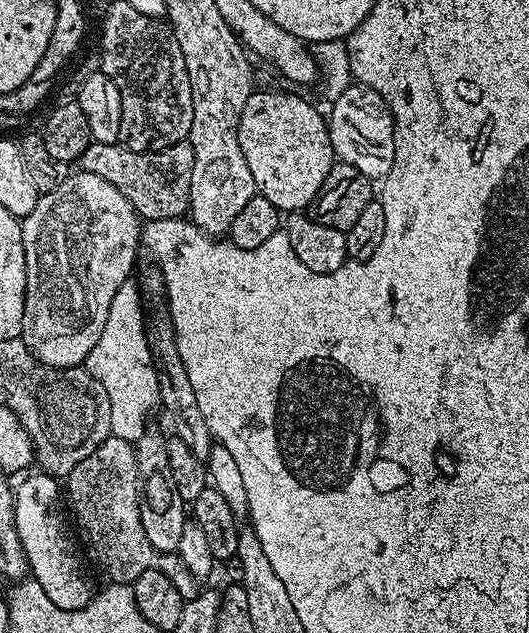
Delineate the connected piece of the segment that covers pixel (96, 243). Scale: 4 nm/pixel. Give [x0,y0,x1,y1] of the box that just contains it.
[20,170,142,368]

